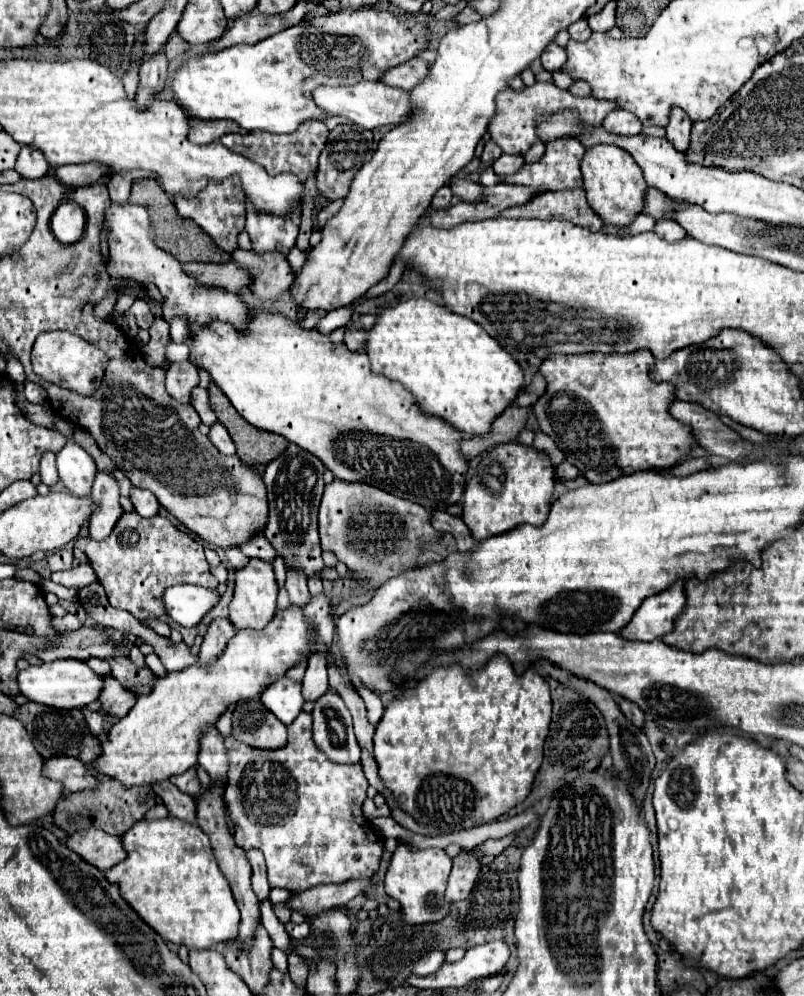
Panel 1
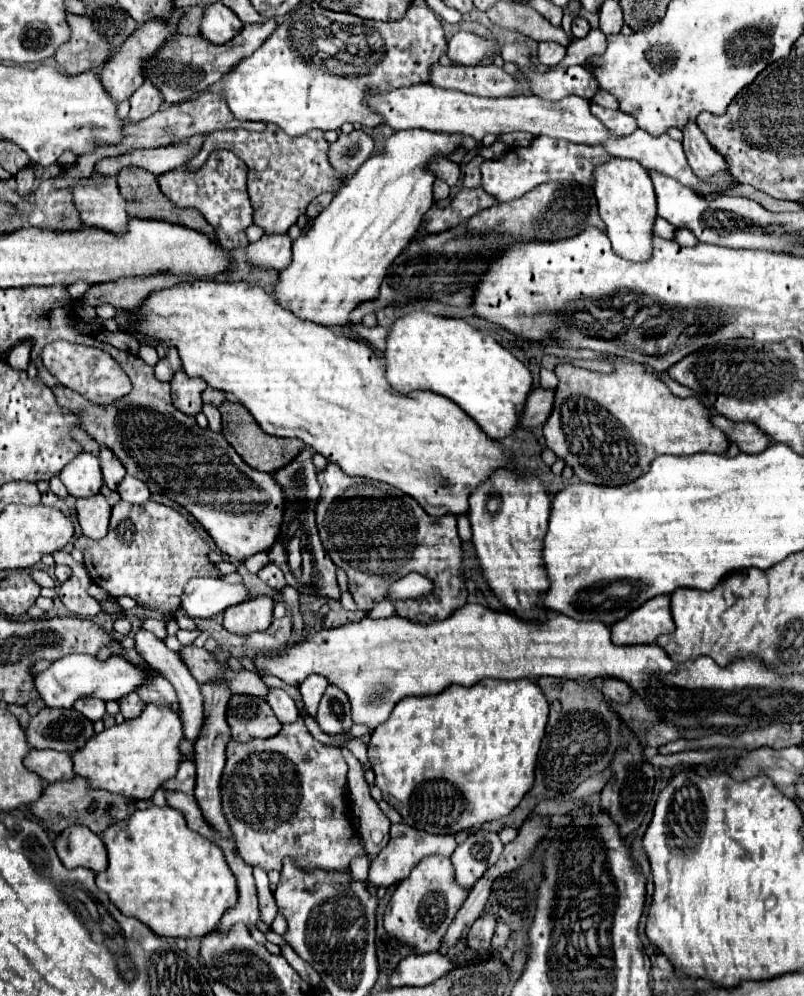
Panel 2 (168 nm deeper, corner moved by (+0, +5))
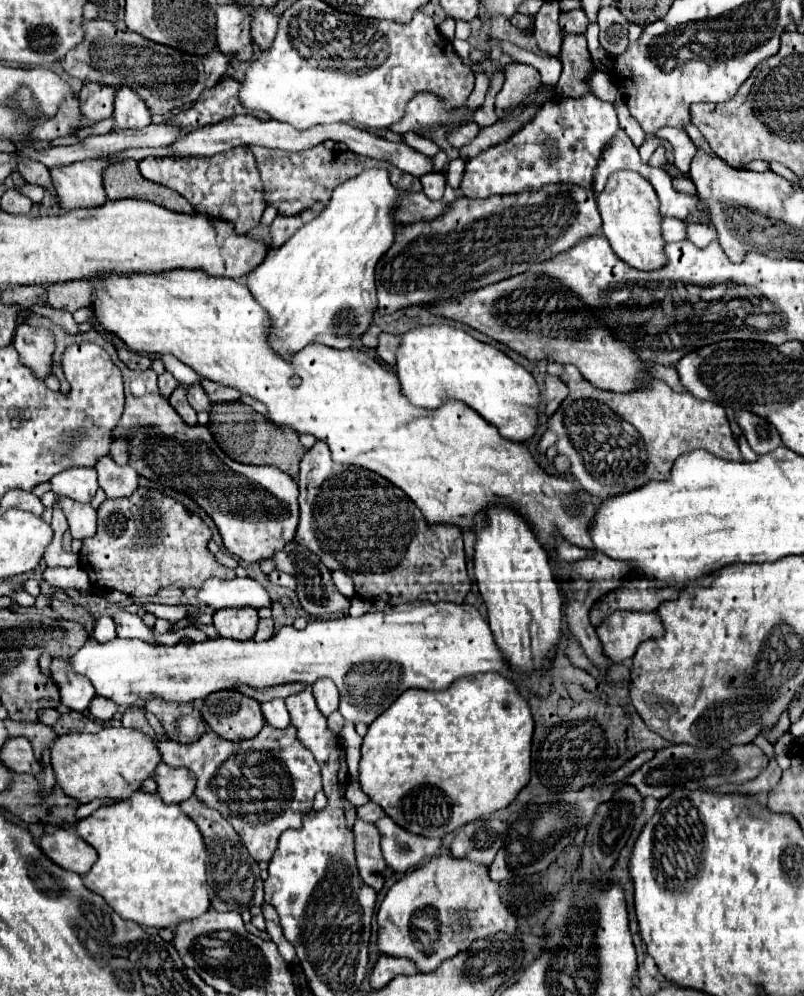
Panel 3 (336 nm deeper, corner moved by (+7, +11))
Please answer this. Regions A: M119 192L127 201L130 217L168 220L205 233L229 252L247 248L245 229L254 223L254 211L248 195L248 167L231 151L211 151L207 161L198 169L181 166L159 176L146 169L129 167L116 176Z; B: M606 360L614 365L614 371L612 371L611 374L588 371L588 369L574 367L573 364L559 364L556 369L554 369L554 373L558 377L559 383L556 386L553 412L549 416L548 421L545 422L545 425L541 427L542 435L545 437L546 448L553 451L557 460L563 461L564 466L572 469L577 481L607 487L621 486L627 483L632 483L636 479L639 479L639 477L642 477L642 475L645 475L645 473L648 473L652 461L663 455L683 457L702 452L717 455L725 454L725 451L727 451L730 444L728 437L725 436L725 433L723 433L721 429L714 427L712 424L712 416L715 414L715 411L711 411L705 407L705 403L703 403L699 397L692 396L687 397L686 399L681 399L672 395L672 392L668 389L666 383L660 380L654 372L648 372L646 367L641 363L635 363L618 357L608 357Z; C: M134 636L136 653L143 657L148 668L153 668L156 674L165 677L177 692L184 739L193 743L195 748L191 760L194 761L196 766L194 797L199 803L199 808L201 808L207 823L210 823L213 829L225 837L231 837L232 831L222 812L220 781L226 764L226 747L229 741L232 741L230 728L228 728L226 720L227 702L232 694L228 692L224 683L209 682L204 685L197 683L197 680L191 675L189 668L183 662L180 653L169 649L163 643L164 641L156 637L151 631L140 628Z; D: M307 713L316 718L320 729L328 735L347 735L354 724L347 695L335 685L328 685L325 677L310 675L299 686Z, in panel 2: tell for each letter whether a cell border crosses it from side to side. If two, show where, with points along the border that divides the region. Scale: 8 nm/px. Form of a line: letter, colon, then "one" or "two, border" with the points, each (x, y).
A: two, border (157, 176), (160, 190), (175, 204), (196, 208), (213, 229), (216, 239)
B: one
C: two, border (200, 685), (203, 721), (194, 743)
D: two, border (328, 685), (318, 703), (316, 717)

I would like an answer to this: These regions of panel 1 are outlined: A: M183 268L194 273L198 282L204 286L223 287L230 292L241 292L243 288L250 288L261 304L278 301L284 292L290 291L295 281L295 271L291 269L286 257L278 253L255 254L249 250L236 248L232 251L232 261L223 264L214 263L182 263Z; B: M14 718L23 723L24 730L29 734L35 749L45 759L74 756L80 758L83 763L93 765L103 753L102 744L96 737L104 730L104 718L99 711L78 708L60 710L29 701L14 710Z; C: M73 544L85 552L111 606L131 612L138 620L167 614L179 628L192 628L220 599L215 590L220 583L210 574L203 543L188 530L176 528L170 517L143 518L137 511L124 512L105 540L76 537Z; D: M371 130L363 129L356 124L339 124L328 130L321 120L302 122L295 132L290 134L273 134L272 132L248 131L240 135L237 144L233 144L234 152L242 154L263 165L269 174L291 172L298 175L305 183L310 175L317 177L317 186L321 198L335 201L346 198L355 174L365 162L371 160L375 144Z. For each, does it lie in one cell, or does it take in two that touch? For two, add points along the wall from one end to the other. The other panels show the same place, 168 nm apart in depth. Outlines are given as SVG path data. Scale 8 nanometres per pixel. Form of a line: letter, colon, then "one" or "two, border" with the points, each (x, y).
A: two, border (232, 261), (234, 260), (244, 266), (250, 272), (250, 287)
B: two, border (82, 709), (86, 726), (95, 737)
C: two, border (214, 589), (195, 583), (170, 585), (161, 597), (161, 603), (166, 613)
D: two, border (330, 131), (318, 156), (315, 174)

